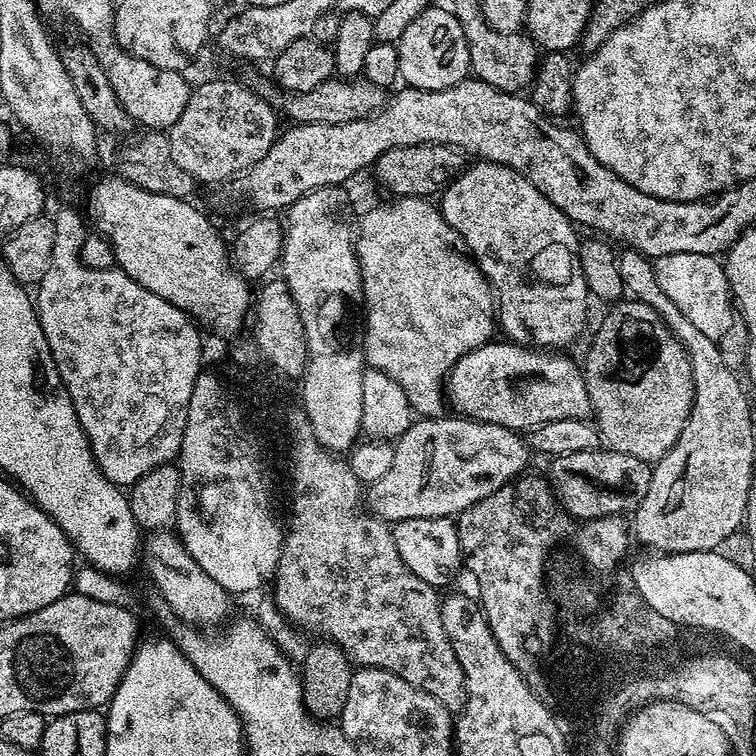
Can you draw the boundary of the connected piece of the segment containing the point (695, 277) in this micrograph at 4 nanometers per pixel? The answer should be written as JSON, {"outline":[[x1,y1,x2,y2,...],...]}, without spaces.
{"outline":[[666,254,655,257,654,267,662,294,666,294,666,298,670,298,706,338,719,341,730,329,734,317,732,287,728,284,723,263,716,256,706,254]]}

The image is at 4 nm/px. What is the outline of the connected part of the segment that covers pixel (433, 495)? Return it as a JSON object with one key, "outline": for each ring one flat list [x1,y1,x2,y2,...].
{"outline":[[441,414,427,418,413,419,410,430,394,442,394,462,387,474,382,474,366,488,366,508,372,515,385,522,406,518,459,517,470,506,490,498,502,486,525,471,530,449,525,437,519,431,481,420,469,420,459,414]]}

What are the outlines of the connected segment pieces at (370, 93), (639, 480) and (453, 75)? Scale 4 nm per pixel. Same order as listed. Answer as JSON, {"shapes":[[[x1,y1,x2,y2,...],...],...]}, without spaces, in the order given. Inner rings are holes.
{"shapes":[[[362,74,355,78,331,78,309,92,281,90,269,77,256,76,250,80,252,91,269,101,273,108,289,116,289,121,298,124,337,124,352,122,363,116,380,111,386,103,385,89,374,86],[268,78,268,80,267,80]],[[607,446,578,450,578,454,562,454,551,464,552,491,561,508,580,522,631,513,642,498,646,498,646,490,650,490,653,465,642,458,634,458,634,454,622,454]],[[447,7,424,8,418,14,418,18,406,27,405,33,395,45,398,50,400,80,407,87,446,90,458,82,469,79,470,50,466,46,466,34,462,34,458,18]]]}

